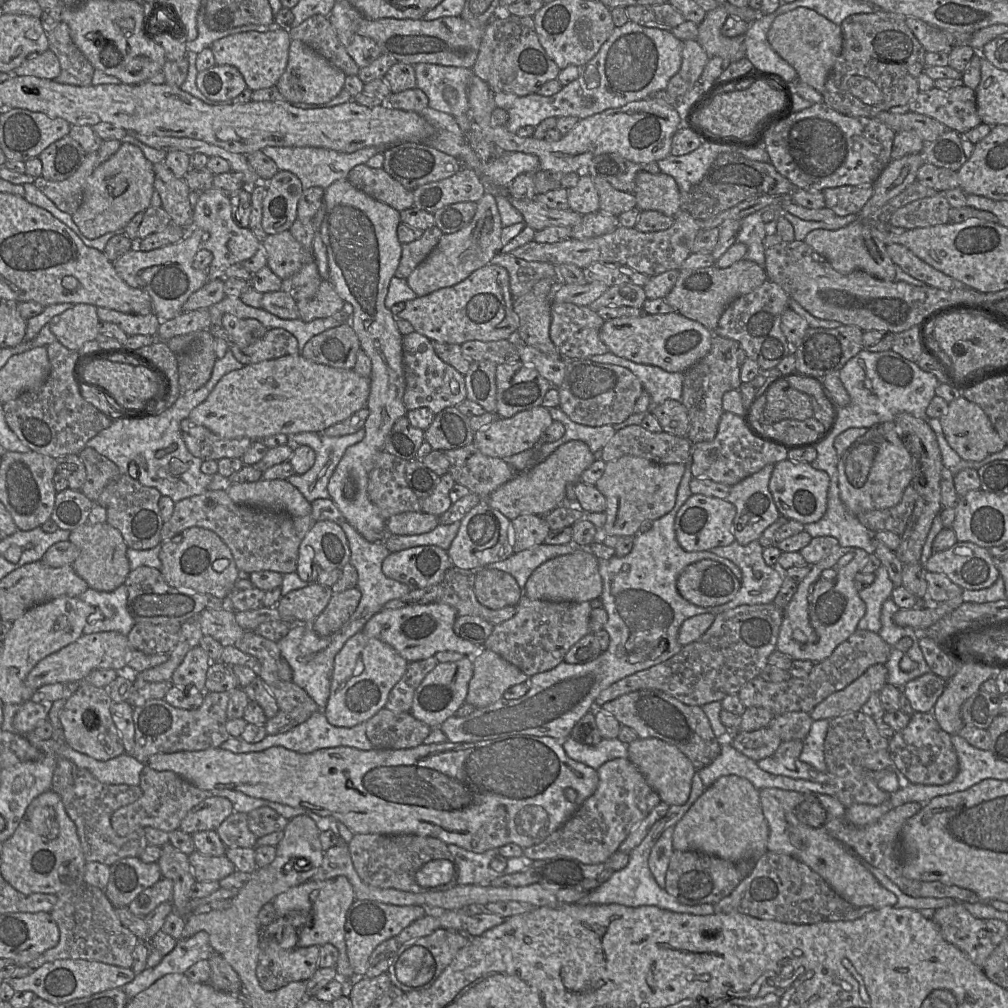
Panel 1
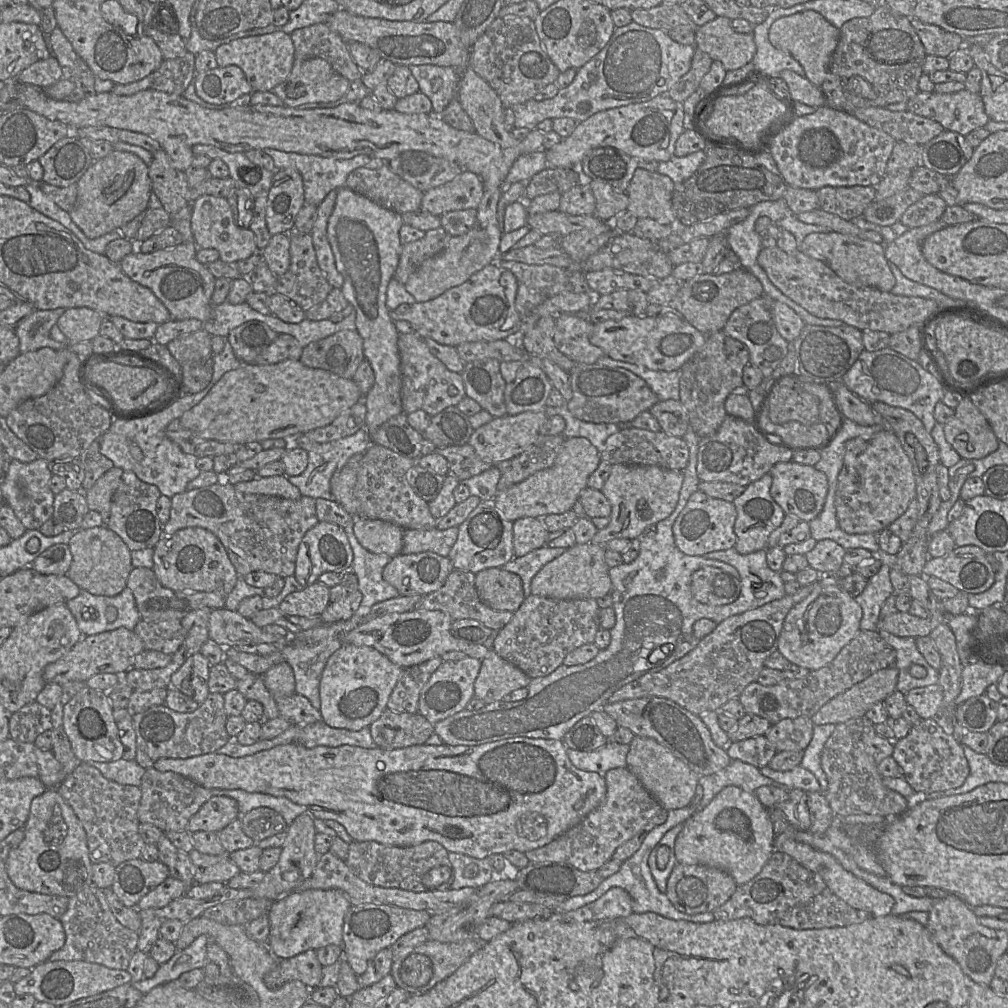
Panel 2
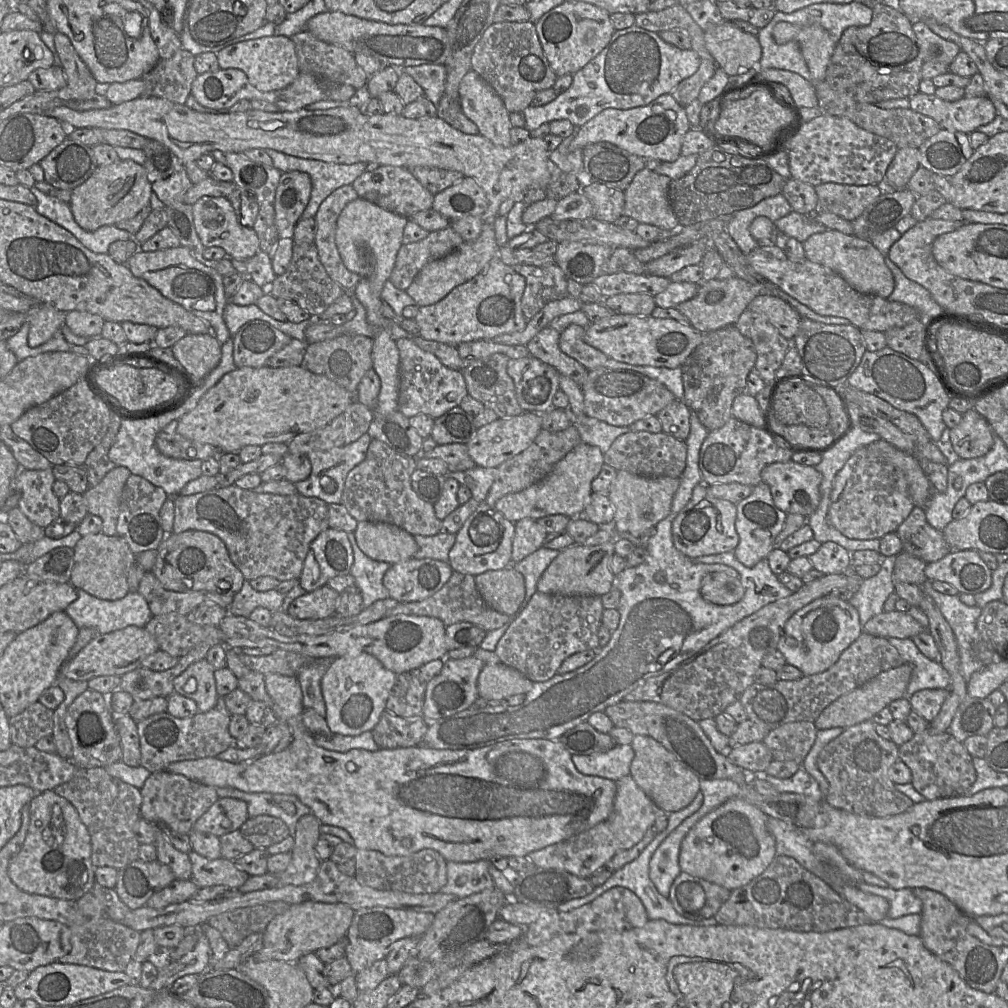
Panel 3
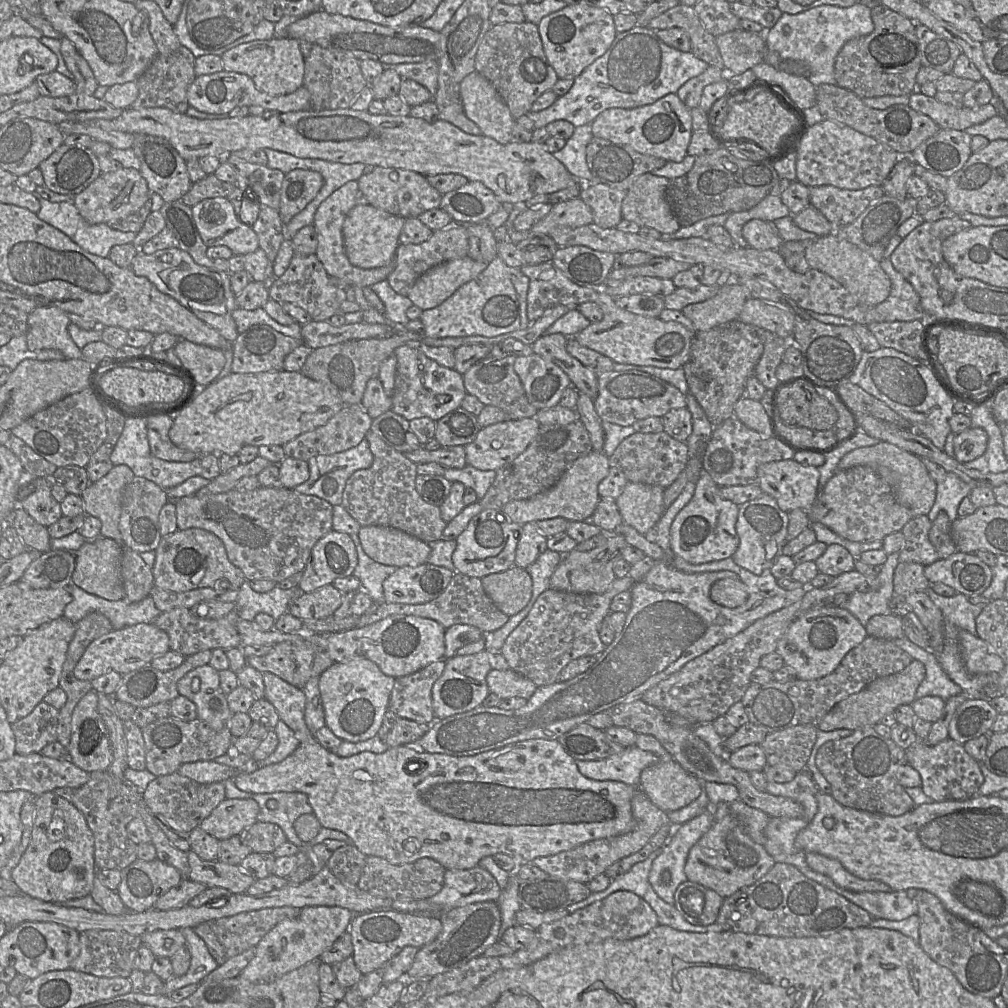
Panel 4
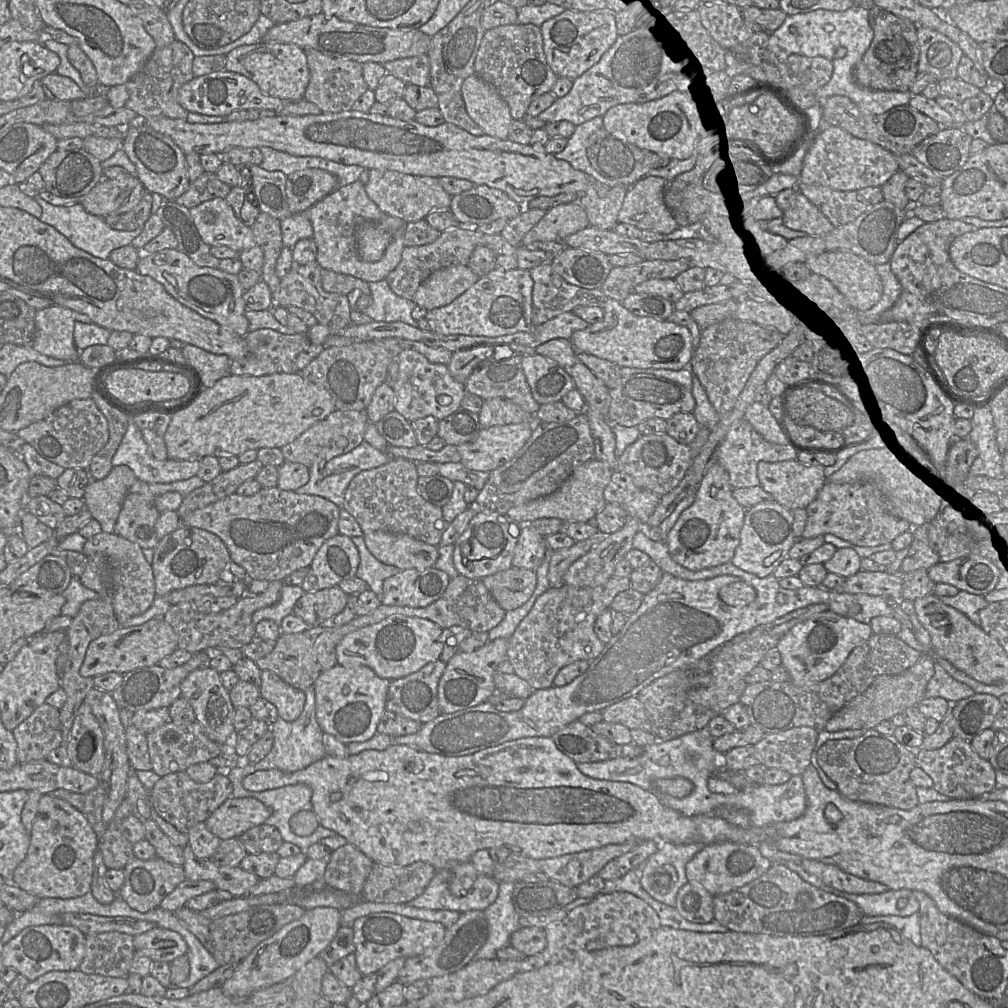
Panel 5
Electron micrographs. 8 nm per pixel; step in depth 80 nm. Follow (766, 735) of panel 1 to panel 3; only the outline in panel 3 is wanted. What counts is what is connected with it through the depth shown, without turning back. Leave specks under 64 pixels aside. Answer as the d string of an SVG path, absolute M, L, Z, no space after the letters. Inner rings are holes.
M752 742L731 749L728 758L748 773L765 773L773 761L772 754L763 742Z

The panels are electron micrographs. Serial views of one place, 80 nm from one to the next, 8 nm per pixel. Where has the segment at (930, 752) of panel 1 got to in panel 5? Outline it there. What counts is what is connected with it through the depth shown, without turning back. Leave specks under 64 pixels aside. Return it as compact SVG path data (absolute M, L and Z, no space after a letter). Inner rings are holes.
M952 738L936 750L916 750L916 766L933 781L933 789L950 798L949 801L974 801L995 789L996 774L989 761L980 758L970 742Z

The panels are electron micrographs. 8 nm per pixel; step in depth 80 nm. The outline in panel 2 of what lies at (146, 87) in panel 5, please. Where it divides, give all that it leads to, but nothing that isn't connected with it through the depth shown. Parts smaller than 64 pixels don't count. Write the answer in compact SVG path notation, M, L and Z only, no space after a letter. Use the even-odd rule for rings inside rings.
M186 52L184 55L163 60L153 72L152 89L172 95L183 95L184 91L196 76L195 55Z

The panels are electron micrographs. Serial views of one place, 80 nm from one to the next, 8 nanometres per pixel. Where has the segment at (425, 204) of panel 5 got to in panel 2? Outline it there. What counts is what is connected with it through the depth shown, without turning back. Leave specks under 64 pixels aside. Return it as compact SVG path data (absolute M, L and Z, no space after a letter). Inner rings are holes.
M387 163L379 169L353 170L345 186L401 215L421 208L423 192L392 172Z

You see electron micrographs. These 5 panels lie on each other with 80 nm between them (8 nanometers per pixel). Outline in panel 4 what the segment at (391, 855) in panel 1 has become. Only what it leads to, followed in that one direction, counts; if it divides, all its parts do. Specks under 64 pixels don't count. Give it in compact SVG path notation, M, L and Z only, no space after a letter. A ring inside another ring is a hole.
M367 856L357 886L373 896L391 900L429 899L442 889L445 870L439 862L428 857L407 864L394 865L383 858Z

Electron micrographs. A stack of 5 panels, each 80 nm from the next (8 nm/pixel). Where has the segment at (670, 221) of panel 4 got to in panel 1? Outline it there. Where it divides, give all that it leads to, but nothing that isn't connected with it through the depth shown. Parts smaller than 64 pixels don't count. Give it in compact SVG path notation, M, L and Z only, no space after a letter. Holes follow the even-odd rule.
M638 172L633 194L639 211L655 210L674 218L680 210L680 190L668 174Z

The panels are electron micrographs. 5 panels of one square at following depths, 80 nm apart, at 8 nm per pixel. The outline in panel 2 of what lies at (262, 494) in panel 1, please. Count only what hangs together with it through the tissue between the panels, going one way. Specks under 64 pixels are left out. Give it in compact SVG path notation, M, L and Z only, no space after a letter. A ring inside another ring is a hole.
M287 476L257 477L254 480L241 482L234 488L246 494L263 494L286 499L299 499L300 490L288 480Z

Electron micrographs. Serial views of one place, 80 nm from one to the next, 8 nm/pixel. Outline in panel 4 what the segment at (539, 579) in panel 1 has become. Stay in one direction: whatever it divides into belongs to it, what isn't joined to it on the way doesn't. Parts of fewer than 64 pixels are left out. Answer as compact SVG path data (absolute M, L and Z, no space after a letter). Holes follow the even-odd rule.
M606 531L606 534L608 539L604 545L589 551L573 549L564 554L550 578L549 589L581 594L605 592L616 578L613 572L613 564L618 558L622 557L621 552L628 545L623 535L613 534L612 531Z

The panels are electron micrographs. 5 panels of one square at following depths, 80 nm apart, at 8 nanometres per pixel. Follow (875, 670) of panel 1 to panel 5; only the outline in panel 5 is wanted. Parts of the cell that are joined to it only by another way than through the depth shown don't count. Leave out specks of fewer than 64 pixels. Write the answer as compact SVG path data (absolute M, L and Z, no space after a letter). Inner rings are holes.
M922 654L913 666L902 673L876 677L862 694L853 698L827 722L824 730L828 732L846 729L868 730L875 728L882 721L889 721L893 716L902 714L907 708L917 706L924 699L926 686L933 674L932 658Z

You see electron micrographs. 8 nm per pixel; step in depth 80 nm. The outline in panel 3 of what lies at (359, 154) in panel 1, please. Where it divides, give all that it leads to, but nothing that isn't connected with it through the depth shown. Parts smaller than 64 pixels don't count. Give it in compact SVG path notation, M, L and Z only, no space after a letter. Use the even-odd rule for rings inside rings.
M265 149L273 161L274 168L282 173L300 171L311 178L312 189L309 202L301 215L301 219L314 218L321 203L337 188L351 185L353 181L366 171L367 164L328 163L316 159L300 158L273 149Z

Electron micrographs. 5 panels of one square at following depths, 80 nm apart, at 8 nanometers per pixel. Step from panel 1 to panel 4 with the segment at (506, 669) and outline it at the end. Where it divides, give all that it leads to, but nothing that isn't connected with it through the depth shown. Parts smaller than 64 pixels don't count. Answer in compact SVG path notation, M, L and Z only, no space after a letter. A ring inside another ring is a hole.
M491 669L486 676L486 682L490 693L501 699L519 697L528 700L538 687L530 679L512 669Z

